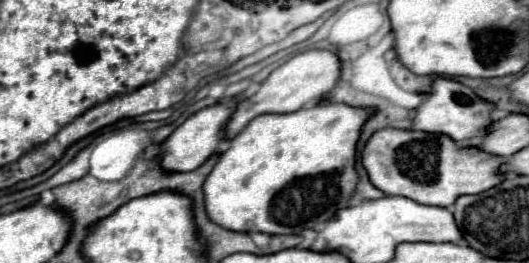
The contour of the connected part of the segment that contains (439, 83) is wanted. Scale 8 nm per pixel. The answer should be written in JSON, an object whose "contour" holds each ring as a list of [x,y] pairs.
{"contour":[[[436,78],[432,82],[430,92],[426,94],[426,100],[416,108],[416,116],[412,120],[412,130],[432,132],[432,134],[444,134],[450,136],[454,142],[462,142],[464,138],[472,138],[484,122],[490,122],[490,104],[474,96],[474,92],[450,78]]]}

